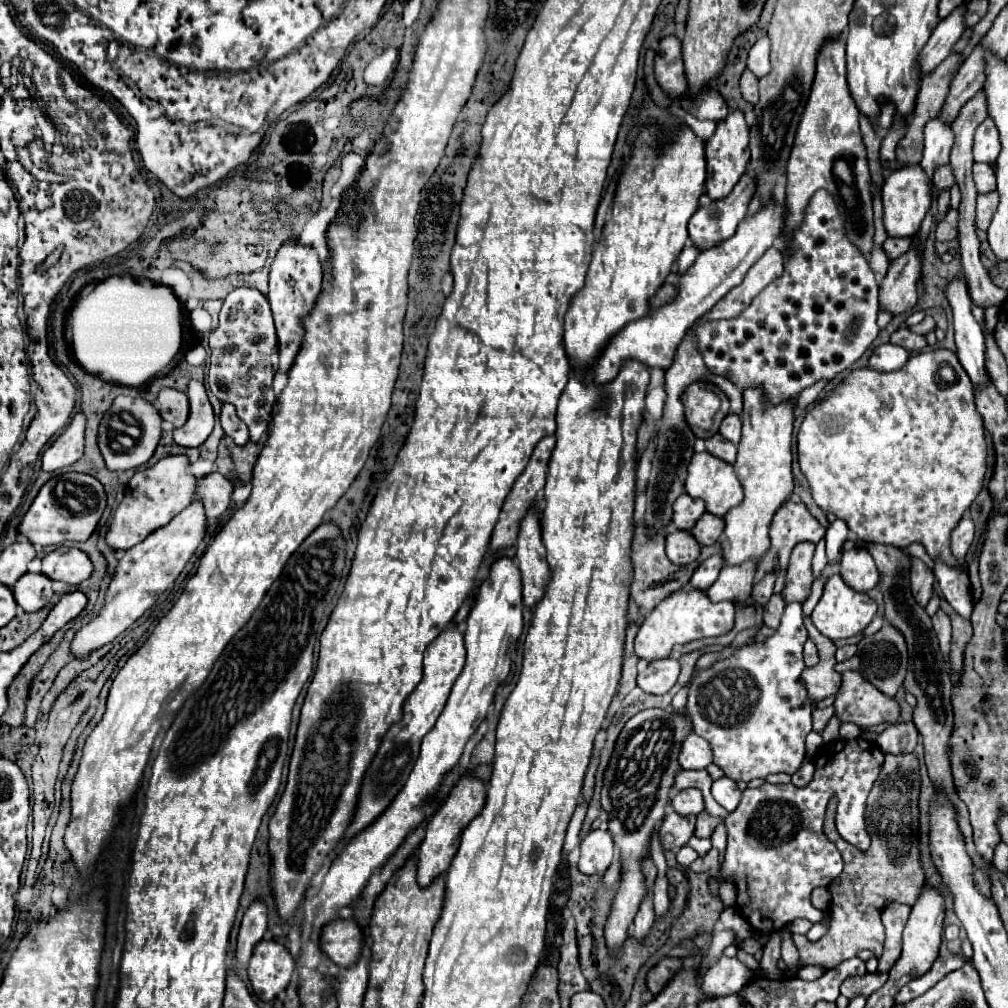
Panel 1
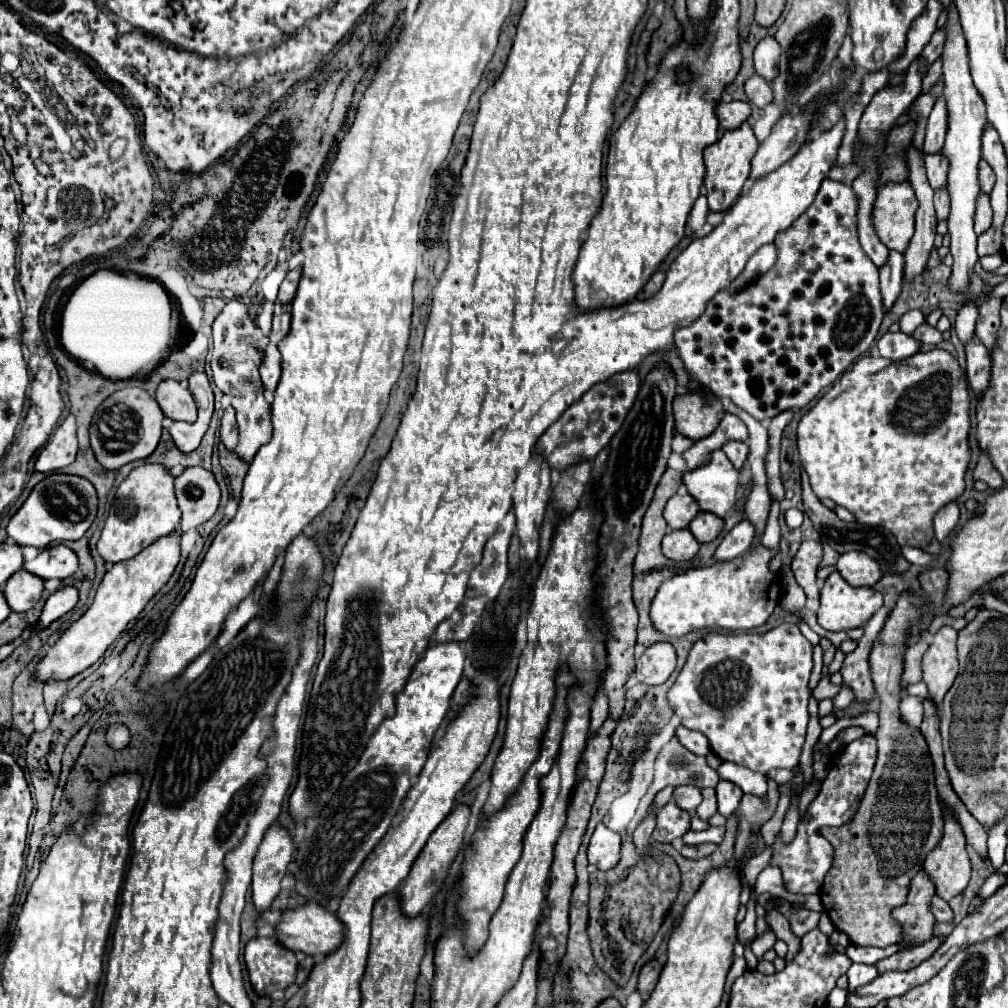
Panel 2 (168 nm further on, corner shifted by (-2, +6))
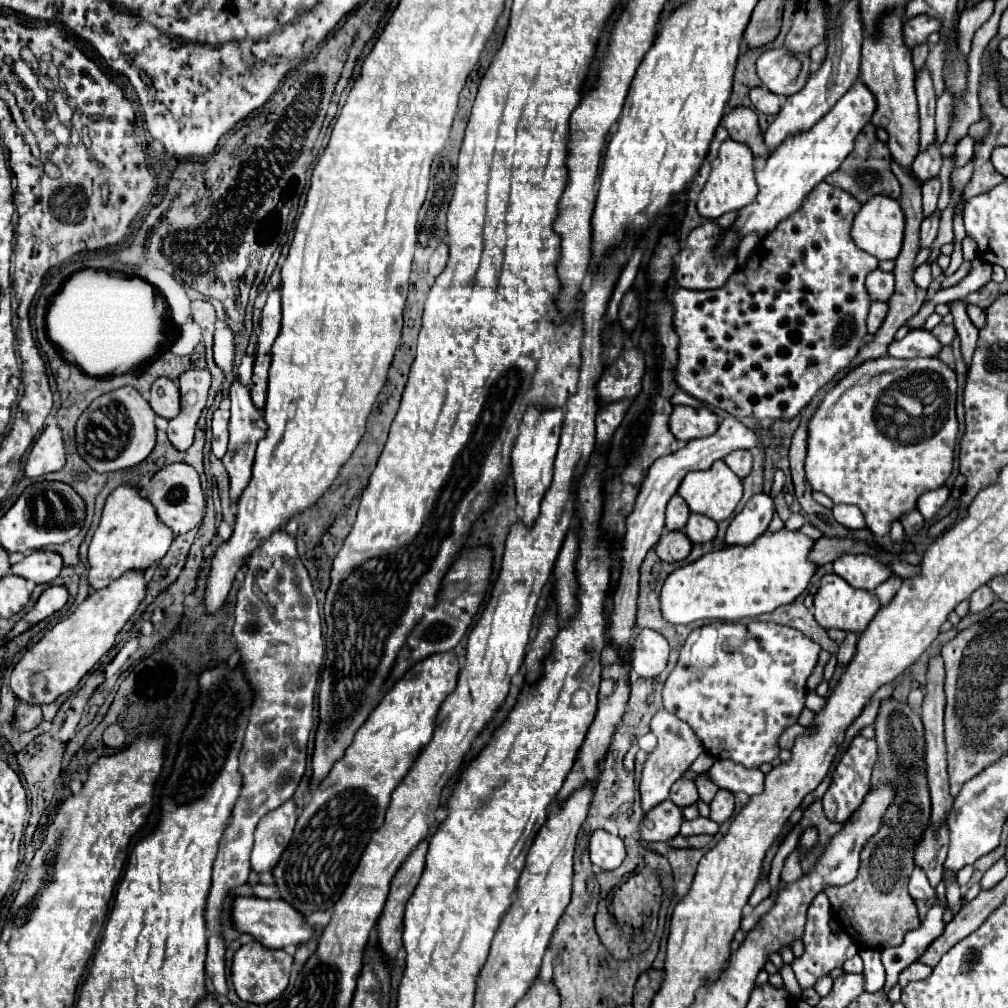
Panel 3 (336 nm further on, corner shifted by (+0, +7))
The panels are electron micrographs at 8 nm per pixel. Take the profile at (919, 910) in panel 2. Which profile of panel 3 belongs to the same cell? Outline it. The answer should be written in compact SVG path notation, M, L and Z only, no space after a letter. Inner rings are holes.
M943 822L939 828L929 824L919 844L915 846L915 864L925 870L933 887L936 887L943 878L943 862L947 858L947 846L949 846L947 822Z

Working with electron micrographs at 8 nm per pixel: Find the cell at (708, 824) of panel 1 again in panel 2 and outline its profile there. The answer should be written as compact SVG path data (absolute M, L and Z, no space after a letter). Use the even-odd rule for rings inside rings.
M701 789L703 793L703 803L695 809L697 817L701 821L709 821L717 813L717 799L715 799L715 789Z

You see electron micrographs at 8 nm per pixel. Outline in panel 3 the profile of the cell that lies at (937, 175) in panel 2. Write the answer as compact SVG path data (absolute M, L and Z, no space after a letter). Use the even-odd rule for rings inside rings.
M935 178L931 182L925 182L921 186L921 190L923 190L923 218L927 218L927 216L931 216L935 212L937 198L939 198L939 188L941 188L939 178Z

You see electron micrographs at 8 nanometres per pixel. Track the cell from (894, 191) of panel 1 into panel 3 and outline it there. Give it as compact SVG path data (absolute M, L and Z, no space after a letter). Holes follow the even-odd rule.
M875 196L871 198L871 202L863 204L861 210L857 212L853 220L851 238L861 250L869 252L877 260L895 260L903 244L903 228L905 228L905 218L903 218L899 202L887 196Z

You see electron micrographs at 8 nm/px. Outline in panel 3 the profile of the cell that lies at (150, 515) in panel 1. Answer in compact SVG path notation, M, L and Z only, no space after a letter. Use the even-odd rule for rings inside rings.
M135 486L115 488L105 502L103 516L89 544L89 586L93 590L103 590L129 570L143 572L151 568L167 554L173 538L171 530L155 518L155 508L147 500L139 498L139 490Z

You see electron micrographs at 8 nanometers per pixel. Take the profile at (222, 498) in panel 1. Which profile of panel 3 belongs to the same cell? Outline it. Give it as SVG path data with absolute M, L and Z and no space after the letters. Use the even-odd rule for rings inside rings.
M177 462L177 464L169 464L165 468L161 468L159 472L155 472L155 476L147 484L141 486L139 494L141 494L141 498L149 500L155 506L159 522L169 526L173 530L173 534L177 534L177 536L199 526L199 522L203 520L205 496L203 496L201 484L199 484L199 474L195 472L193 466Z

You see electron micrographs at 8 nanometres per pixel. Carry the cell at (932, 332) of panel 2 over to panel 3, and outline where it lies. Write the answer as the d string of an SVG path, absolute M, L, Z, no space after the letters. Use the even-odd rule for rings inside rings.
M941 322L939 326L935 326L933 334L939 338L939 342L943 342L943 344L951 344L957 332L955 332L955 326L953 326L953 324L943 324L943 322Z

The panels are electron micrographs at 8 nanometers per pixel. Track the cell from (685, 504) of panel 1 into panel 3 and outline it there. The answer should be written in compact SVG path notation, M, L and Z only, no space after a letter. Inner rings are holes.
M675 494L669 504L667 504L667 514L665 514L665 528L667 530L681 530L687 520L689 520L689 508L687 504Z

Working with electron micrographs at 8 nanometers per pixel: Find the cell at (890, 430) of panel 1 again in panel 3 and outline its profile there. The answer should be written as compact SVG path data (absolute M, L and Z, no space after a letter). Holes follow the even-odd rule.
M879 358L869 360L845 376L819 404L809 422L807 478L813 490L827 494L835 504L857 506L875 536L889 534L891 522L917 506L919 494L945 484L953 470L953 448L957 440L955 418L955 372L939 358Z

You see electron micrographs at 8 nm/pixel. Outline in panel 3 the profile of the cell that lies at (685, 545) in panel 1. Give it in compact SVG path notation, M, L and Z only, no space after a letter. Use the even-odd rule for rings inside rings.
M665 532L655 544L655 552L663 562L681 562L691 552L691 540L687 540L685 532Z

